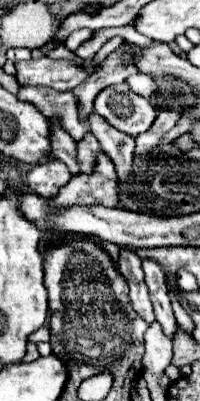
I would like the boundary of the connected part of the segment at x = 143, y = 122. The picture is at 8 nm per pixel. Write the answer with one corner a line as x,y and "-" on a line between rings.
116,84
104,88
96,96
96,112
104,116
116,130
138,136
146,132
156,120
156,108
152,102
132,92
128,84

